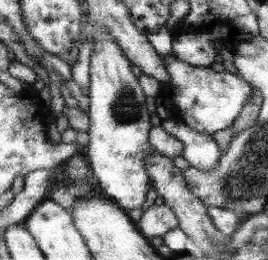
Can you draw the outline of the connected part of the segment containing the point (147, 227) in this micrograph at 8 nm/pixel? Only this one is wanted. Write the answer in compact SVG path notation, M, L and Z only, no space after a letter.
M160 202L144 211L138 226L141 226L142 234L152 240L154 236L163 237L166 232L179 226L179 221L174 210Z

